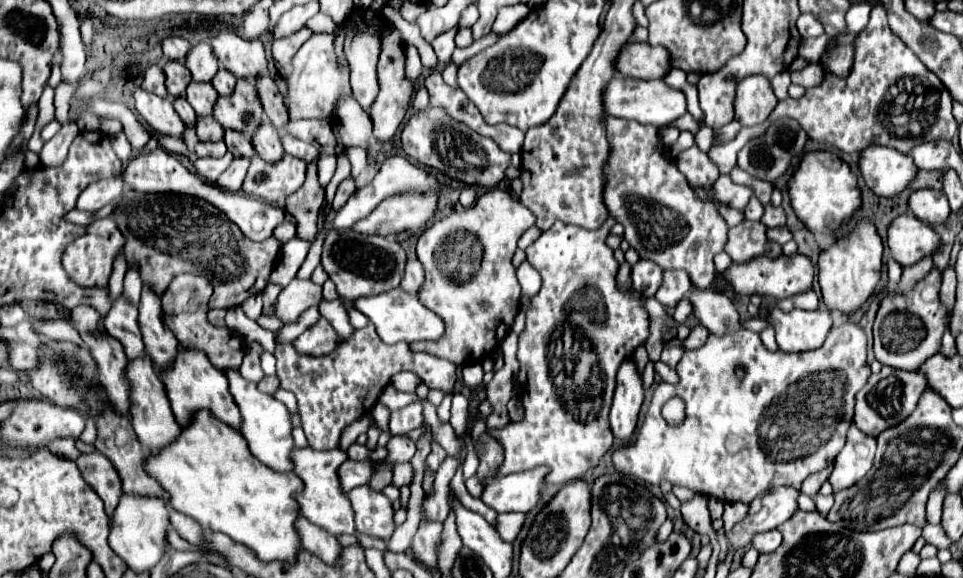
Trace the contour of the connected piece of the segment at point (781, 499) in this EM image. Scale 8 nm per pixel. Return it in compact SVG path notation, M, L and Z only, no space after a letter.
M779 486L757 496L751 502L747 518L735 524L729 536L729 546L743 548L745 544L751 542L755 534L773 530L779 524L787 522L797 510L797 496L799 490L795 490L793 486Z

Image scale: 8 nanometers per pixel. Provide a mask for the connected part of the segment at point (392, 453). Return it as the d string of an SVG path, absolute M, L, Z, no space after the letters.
M393 436L387 444L387 462L391 464L401 464L401 462L409 462L415 454L415 444L407 438L401 436Z

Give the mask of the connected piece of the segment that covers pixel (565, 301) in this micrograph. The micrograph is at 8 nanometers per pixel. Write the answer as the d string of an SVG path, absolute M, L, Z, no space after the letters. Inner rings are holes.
M613 216L599 230L585 230L579 226L557 222L553 224L553 228L543 232L535 244L531 244L525 250L527 260L541 272L543 284L541 284L541 290L531 298L525 330L519 334L519 352L517 352L519 374L515 380L515 390L523 406L523 418L519 422L509 422L505 428L487 430L503 446L503 462L497 466L495 474L485 480L485 484L491 480L499 480L511 472L531 470L535 466L547 466L549 472L545 474L543 484L563 486L569 480L581 478L587 470L593 470L599 464L601 456L613 446L613 432L609 428L609 406L611 406L611 398L615 390L615 374L623 358L633 354L635 348L649 338L649 320L647 320L647 312L641 306L641 296L637 292L623 294L617 290L615 274L617 274L619 264L613 258L613 250L605 244L613 224L617 224ZM589 352L595 354L595 366L591 364L591 368L579 370L579 360L581 364L591 362Z

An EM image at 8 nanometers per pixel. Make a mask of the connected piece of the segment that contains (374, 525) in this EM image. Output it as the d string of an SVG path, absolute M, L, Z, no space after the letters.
M359 486L357 490L351 490L347 496L355 510L357 532L389 542L395 532L395 510L389 498L385 498L381 492L375 492L369 486Z

